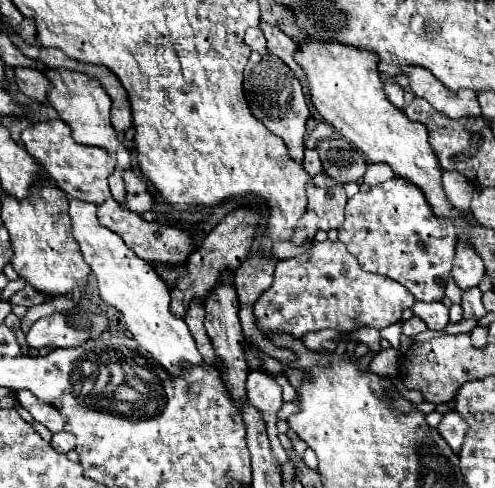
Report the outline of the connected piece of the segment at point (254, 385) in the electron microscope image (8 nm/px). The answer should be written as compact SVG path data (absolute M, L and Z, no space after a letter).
M251 370L249 376L247 376L247 390L249 390L249 402L253 406L257 406L257 410L261 410L261 414L265 418L267 434L269 434L269 440L271 440L271 446L273 446L273 454L277 456L279 464L283 466L285 460L287 460L287 454L285 454L285 450L283 450L283 446L277 438L279 432L277 432L277 426L275 426L277 412L283 406L281 386L267 372Z

